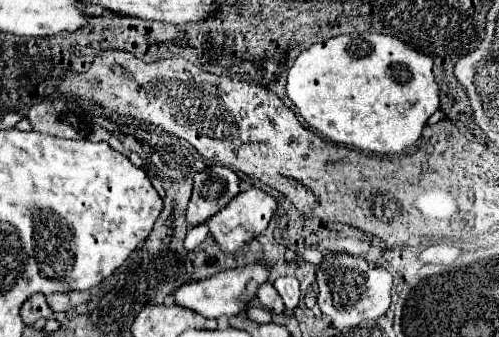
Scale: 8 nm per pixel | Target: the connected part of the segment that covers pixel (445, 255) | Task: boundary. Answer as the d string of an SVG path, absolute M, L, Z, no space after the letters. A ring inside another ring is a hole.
M434 244L434 246L428 246L420 254L420 260L424 264L452 264L460 254L462 254L462 250L456 248L456 246L450 246L450 244Z

